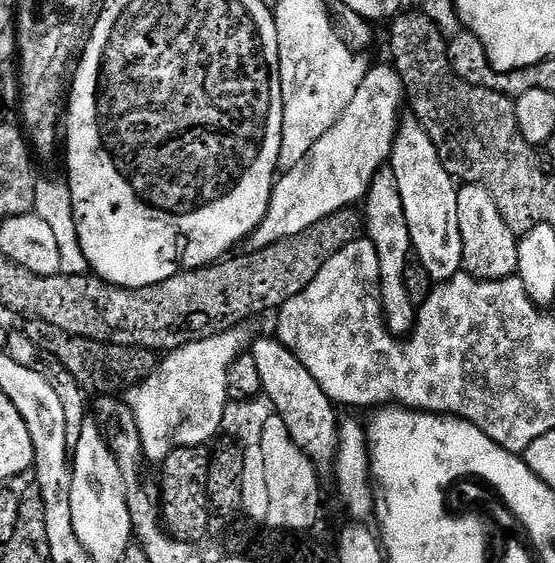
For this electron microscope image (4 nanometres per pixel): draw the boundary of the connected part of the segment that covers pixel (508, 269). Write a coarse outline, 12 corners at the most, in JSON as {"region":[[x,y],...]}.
{"region":[[480,185],[453,197],[462,272],[501,281],[517,269],[516,234]]}

